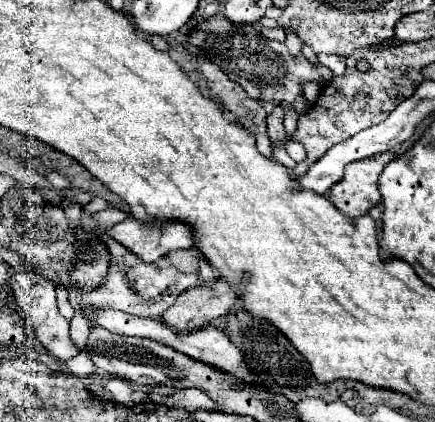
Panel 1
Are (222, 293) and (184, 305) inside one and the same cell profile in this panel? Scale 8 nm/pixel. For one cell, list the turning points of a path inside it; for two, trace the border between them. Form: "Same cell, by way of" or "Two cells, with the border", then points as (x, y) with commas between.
Same cell, by way of (204, 298)

